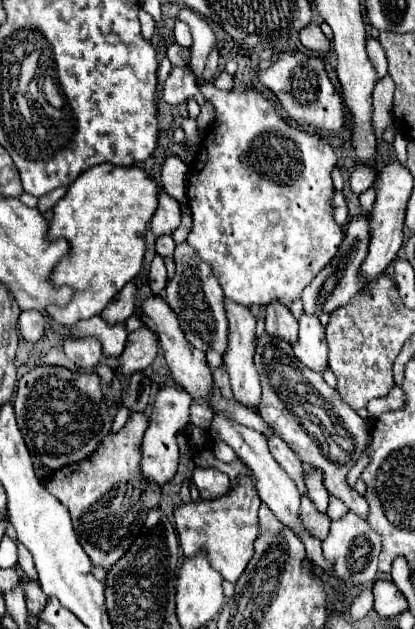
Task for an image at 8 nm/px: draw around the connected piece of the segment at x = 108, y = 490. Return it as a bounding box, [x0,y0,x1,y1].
[44,414,162,570]

